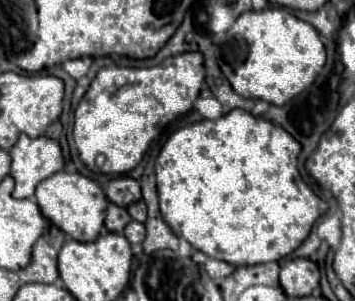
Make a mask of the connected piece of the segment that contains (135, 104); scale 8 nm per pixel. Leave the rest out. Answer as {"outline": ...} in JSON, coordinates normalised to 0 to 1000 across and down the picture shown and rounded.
{"outline":[[[558,169],[490,183],[437,223],[287,223],[208,375],[208,475],[237,548],[254,568],[304,581],[344,581],[372,568],[428,468],[451,449],[451,435],[501,382],[518,382],[541,362],[563,316],[575,252],[575,189]]]}

